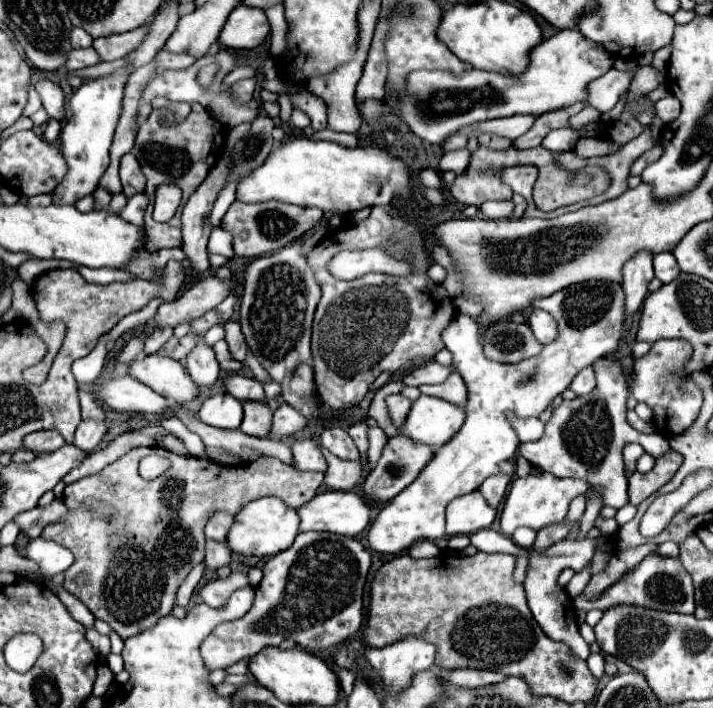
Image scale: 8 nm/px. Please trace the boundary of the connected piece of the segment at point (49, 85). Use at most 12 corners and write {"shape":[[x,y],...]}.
{"shape":[[41,79],[35,91],[51,119],[65,119],[63,89]]}

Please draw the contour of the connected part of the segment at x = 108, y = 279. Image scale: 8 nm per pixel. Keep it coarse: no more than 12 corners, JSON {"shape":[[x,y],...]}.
{"shape":[[91,269],[77,271],[87,282],[109,284],[128,281],[135,275],[118,269]]}

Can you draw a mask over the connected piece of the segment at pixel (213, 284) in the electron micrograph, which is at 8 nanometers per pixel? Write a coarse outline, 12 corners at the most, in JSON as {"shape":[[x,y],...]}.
{"shape":[[207,277],[171,303],[145,327],[191,323],[215,309],[231,283]]}

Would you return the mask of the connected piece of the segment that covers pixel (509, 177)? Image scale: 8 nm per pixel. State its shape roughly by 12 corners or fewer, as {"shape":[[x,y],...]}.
{"shape":[[505,167],[499,177],[505,185],[527,201],[527,217],[561,215],[581,203],[539,211],[533,203],[533,185],[537,167]]}

